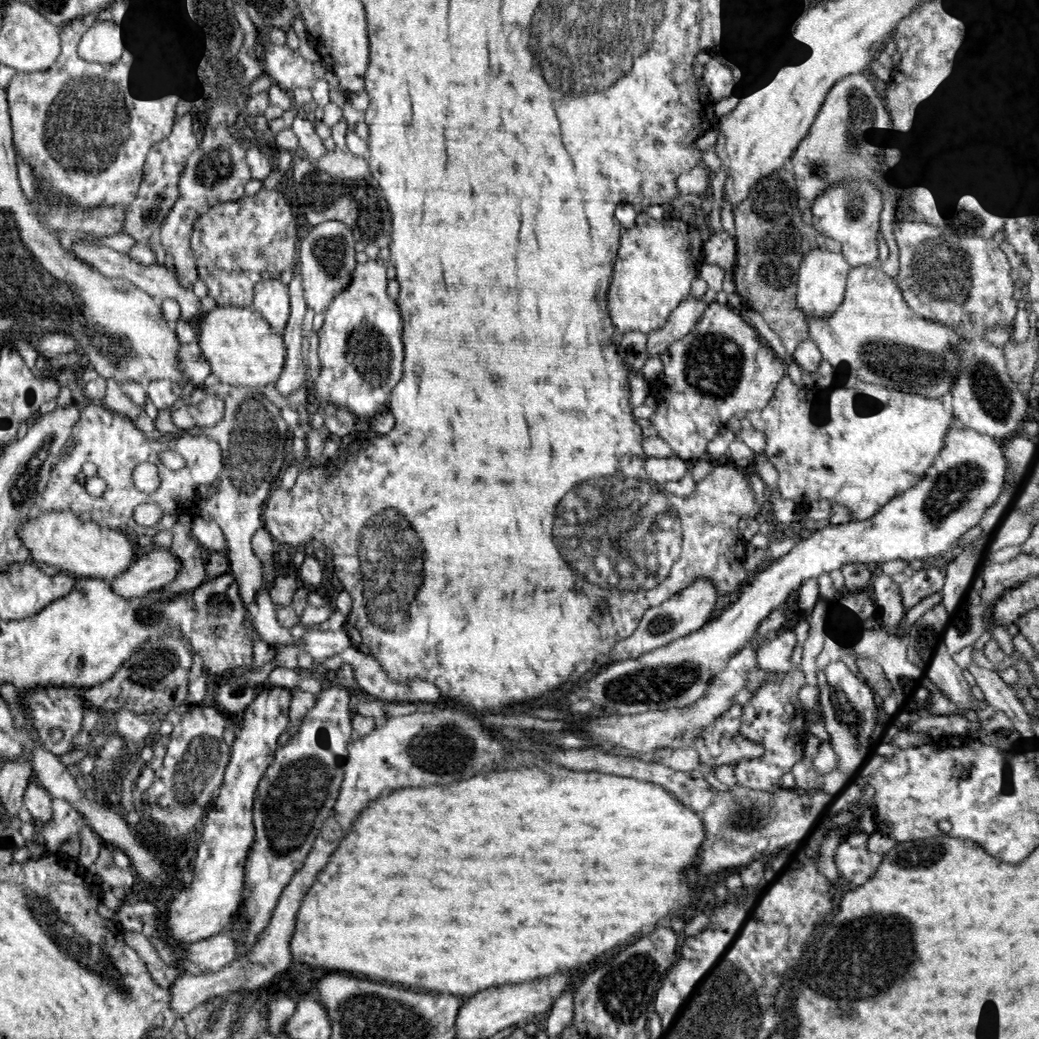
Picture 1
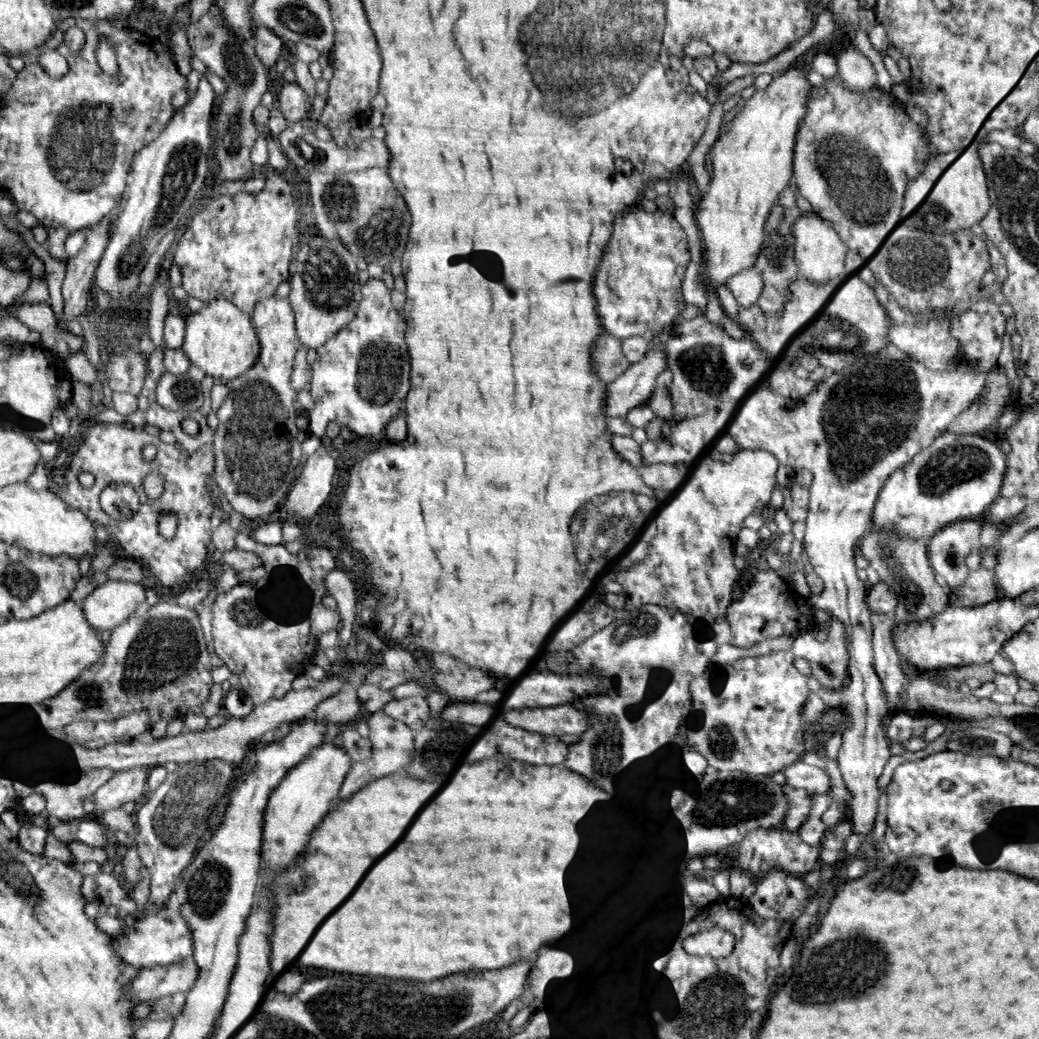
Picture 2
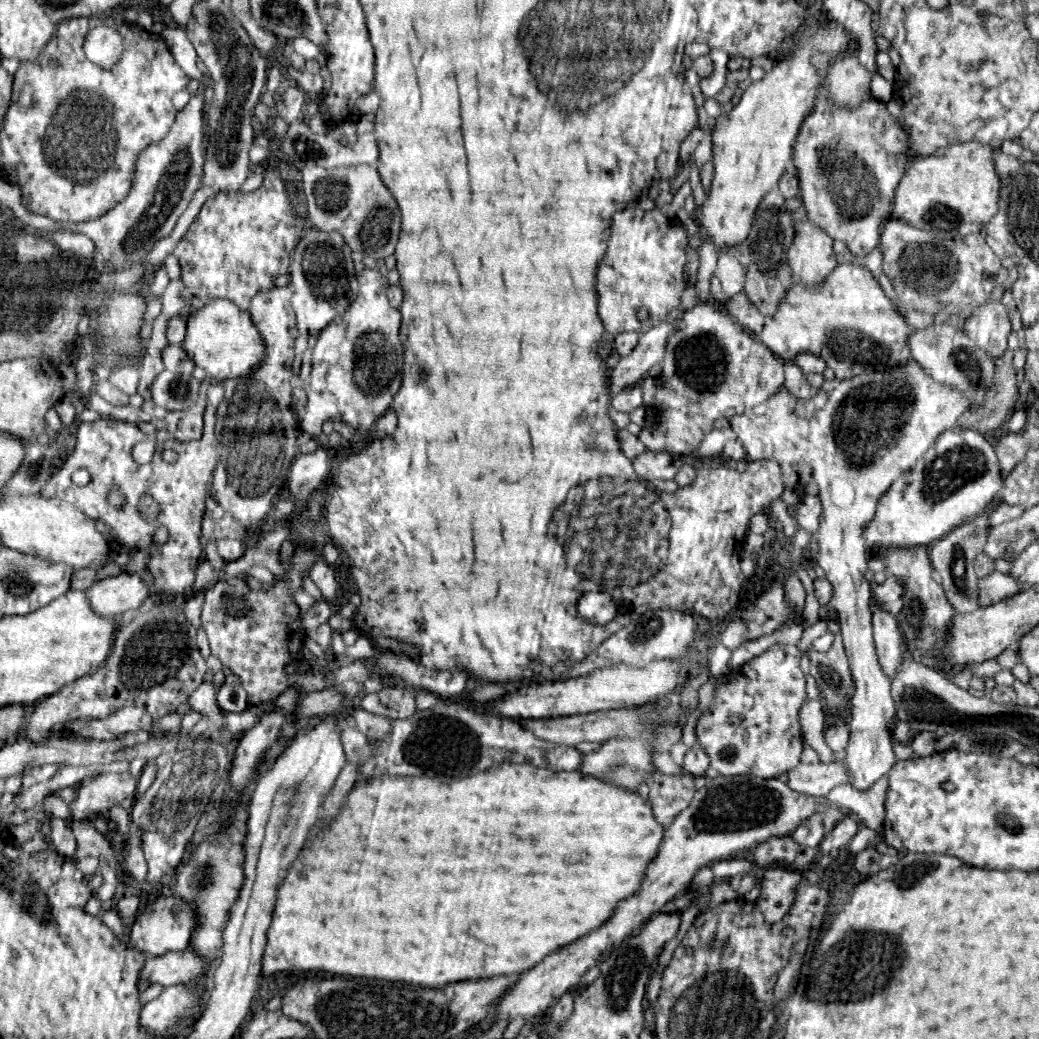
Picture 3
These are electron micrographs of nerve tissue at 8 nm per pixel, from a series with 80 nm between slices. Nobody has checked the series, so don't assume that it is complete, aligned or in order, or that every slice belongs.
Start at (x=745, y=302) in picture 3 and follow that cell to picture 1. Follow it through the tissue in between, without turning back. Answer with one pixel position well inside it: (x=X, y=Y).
(x=875, y=336)

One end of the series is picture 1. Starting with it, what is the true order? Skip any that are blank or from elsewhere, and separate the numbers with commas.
1, 3, 2

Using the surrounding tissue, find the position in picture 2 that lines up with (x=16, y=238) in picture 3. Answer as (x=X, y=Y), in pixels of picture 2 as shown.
(x=17, y=239)

